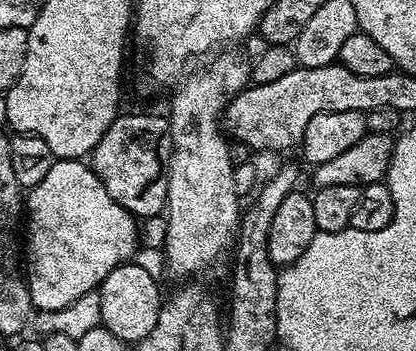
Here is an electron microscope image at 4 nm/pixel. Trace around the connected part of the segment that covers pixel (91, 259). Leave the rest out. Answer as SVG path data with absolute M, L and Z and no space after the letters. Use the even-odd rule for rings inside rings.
M57 159L50 173L30 188L26 195L26 227L27 223L26 278L32 306L37 312L66 309L66 305L74 305L78 297L97 290L100 282L116 267L135 256L142 239L136 216L118 205L118 201L106 193L106 185L98 181L91 166L78 159Z

